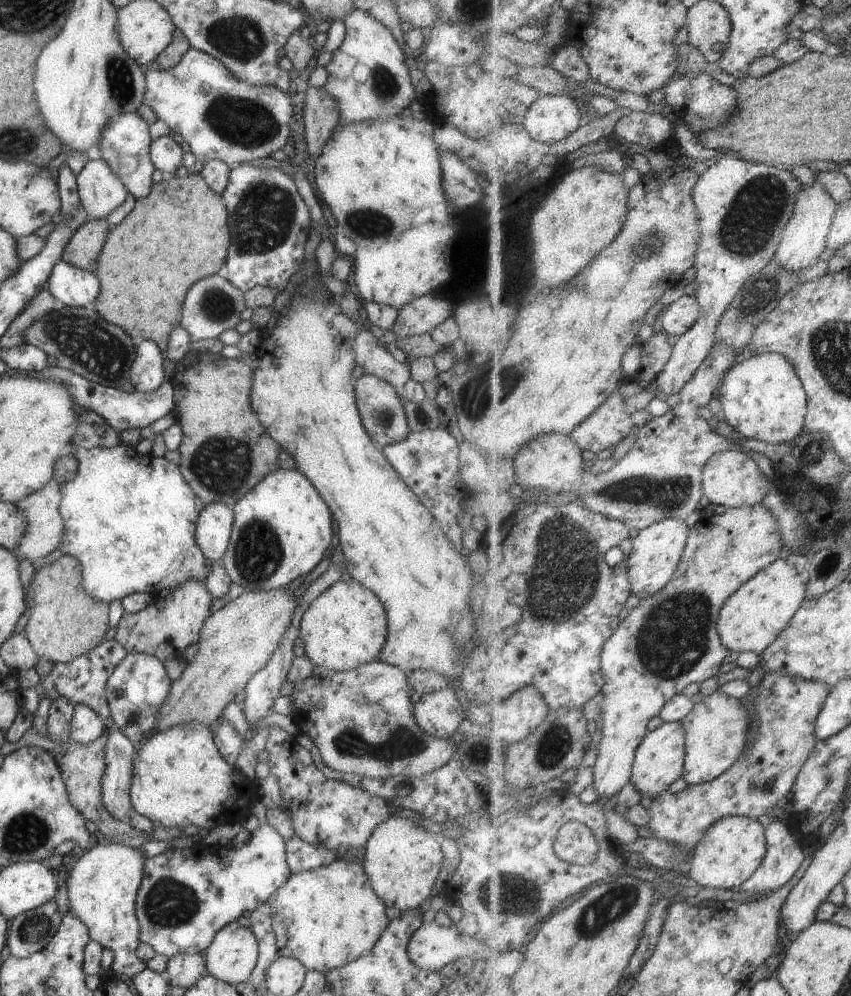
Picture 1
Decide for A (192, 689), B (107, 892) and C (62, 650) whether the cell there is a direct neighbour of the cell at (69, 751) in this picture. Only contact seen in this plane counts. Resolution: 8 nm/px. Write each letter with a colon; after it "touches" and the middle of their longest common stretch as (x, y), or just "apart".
A: apart
B: touches (123, 845)
C: apart

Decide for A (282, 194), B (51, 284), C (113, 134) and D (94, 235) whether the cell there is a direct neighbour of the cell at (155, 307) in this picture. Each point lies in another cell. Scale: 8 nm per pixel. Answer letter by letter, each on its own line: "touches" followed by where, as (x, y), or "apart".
A: touches (226, 228)
B: touches (99, 286)
C: touches (146, 194)
D: touches (99, 251)

